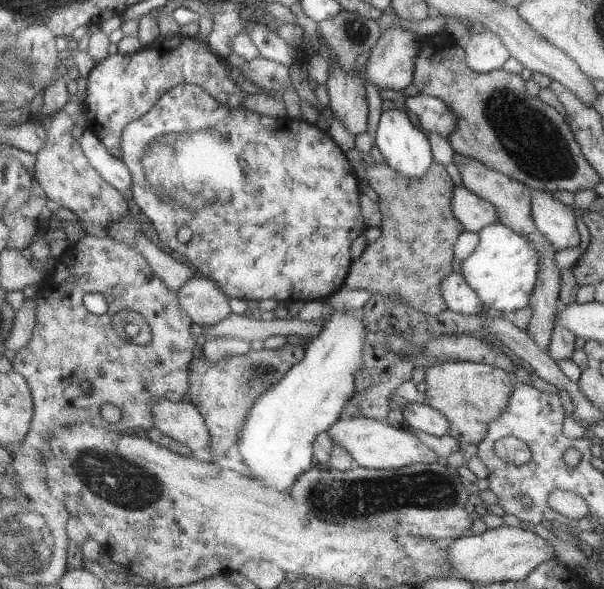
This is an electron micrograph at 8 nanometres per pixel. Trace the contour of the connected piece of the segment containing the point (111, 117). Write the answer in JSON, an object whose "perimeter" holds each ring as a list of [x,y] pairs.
{"perimeter":[[[180,34],[174,35],[171,39],[159,37],[156,41],[150,43],[148,48],[144,48],[144,50],[139,49],[133,54],[107,56],[89,70],[86,78],[86,96],[82,99],[83,110],[86,113],[84,115],[86,120],[85,129],[90,131],[104,144],[104,147],[112,157],[120,158],[120,137],[122,129],[130,121],[142,117],[141,115],[146,113],[163,93],[166,93],[166,91],[175,85],[198,85],[198,87],[205,89],[210,94],[210,97],[213,97],[219,104],[227,108],[240,106],[242,97],[248,93],[240,90],[230,80],[228,77],[229,72],[230,67],[227,65],[224,55],[218,57],[216,54],[210,52],[208,45],[198,42],[194,37],[181,36]]]}

